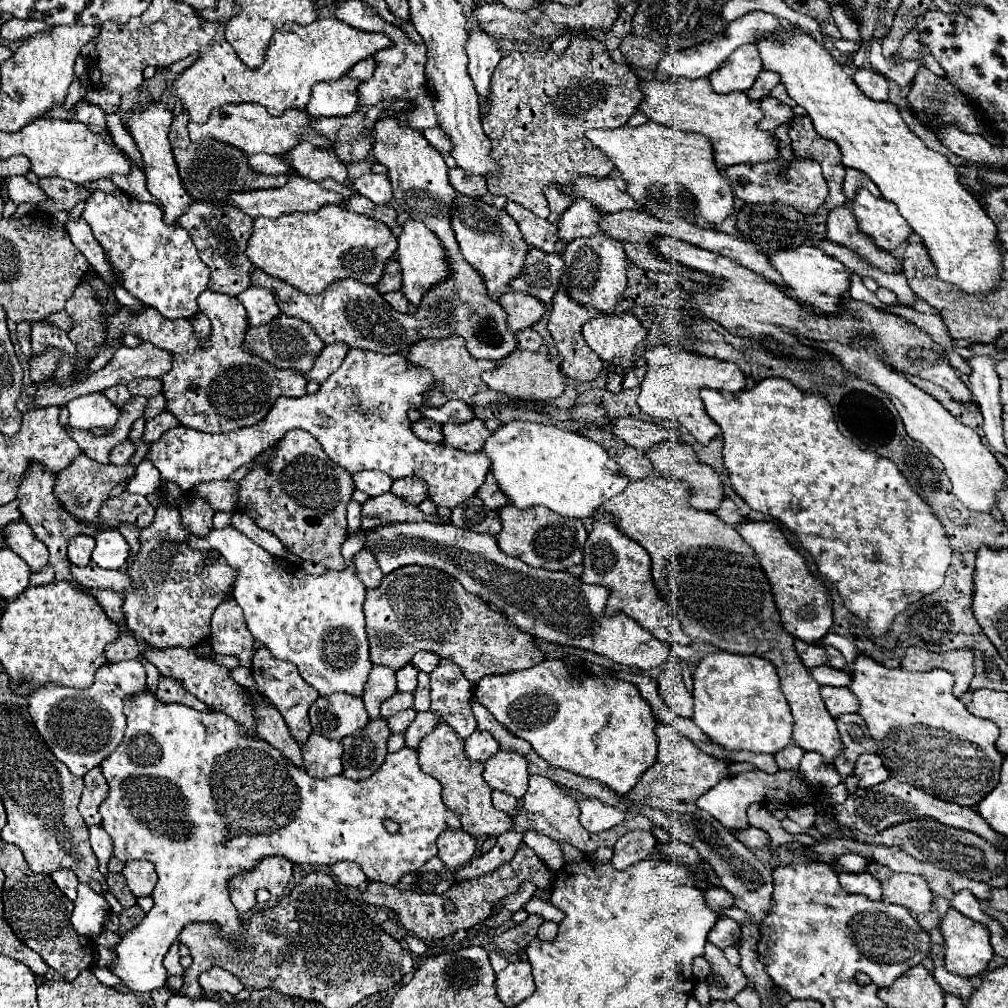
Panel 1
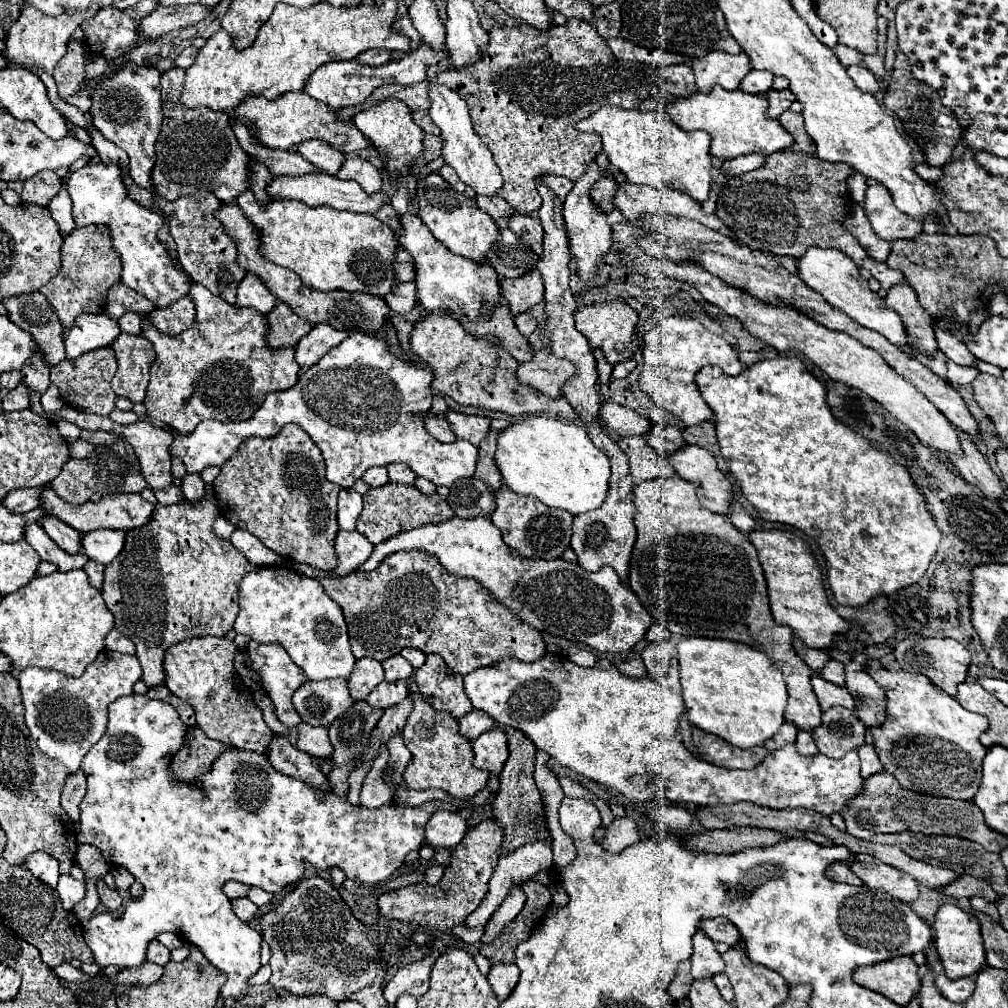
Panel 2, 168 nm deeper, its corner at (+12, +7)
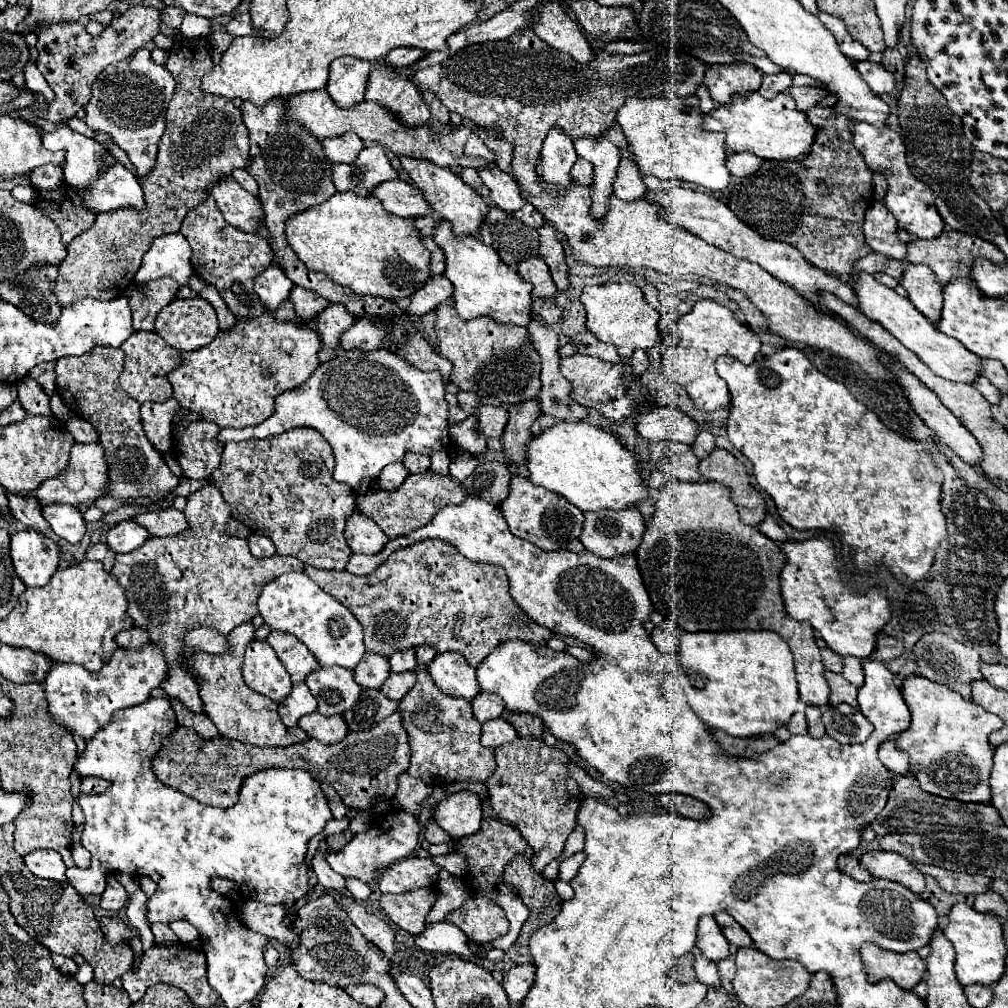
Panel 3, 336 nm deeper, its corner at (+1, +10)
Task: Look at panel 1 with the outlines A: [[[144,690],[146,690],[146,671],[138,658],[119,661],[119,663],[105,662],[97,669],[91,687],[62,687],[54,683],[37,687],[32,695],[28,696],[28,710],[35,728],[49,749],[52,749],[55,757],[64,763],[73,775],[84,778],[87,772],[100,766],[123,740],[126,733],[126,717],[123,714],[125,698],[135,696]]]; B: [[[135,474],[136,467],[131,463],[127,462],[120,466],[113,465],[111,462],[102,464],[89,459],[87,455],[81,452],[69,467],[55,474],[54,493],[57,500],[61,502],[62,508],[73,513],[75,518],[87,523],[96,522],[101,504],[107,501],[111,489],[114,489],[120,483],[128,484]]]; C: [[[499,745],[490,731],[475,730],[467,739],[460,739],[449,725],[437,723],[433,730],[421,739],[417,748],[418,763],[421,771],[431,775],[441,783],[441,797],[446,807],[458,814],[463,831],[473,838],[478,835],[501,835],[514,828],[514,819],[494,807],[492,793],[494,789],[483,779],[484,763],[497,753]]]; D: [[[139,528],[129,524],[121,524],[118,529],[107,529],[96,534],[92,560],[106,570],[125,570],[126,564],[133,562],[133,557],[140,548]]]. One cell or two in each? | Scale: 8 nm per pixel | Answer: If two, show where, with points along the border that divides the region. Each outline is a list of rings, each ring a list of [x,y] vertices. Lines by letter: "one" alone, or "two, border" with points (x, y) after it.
A: one
B: one
C: two, border (464, 740), (463, 749), (465, 755), (472, 761), (483, 764)
D: two, border (118, 529), (118, 532), (129, 548), (127, 563)

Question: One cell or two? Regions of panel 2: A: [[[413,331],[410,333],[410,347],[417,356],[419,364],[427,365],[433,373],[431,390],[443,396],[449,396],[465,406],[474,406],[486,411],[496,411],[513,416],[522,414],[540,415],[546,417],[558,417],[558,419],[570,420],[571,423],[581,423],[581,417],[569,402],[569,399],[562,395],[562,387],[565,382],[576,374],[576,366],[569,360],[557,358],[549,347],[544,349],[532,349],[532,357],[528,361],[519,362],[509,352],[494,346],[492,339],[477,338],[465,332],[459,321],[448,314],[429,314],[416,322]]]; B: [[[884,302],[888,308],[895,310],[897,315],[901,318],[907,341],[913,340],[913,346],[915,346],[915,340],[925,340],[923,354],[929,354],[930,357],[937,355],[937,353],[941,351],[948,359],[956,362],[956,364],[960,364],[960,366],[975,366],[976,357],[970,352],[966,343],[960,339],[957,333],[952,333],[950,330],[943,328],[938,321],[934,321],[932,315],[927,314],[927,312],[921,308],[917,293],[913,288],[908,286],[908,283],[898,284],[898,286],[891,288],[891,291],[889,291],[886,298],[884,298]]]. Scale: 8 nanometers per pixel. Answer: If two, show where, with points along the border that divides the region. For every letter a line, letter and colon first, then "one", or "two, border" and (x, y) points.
A: two, border (519, 362), (515, 371), (519, 381), (549, 397), (554, 398), (562, 395)
B: two, border (934, 321), (933, 335), (940, 350)

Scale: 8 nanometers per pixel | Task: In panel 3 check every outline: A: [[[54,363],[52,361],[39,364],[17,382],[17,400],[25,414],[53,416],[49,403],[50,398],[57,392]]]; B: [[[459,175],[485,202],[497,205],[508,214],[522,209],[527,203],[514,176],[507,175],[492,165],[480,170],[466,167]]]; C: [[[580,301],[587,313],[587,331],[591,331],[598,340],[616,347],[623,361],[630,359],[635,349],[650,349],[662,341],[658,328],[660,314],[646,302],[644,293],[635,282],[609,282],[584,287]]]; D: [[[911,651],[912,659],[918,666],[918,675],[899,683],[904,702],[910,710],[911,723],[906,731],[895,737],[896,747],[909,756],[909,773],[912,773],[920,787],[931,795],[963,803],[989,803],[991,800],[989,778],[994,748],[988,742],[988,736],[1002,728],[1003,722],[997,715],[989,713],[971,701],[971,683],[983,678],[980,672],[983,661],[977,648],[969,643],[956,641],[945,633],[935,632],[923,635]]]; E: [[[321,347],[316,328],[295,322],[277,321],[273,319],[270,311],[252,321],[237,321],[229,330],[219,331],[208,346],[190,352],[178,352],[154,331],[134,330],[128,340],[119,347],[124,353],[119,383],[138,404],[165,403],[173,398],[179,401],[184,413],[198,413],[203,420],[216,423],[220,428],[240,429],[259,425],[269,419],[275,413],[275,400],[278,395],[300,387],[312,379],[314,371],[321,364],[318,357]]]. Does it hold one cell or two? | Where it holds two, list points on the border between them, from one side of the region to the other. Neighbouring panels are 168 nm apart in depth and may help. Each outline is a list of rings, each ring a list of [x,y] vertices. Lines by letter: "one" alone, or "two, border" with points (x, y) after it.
A: two, border (27, 377), (32, 378), (49, 398)
B: two, border (478, 170), (479, 178), (489, 191), (488, 201)
C: one
D: two, border (918, 675), (920, 674), (925, 678), (942, 683), (954, 690), (965, 700), (970, 700)
E: two, border (181, 352), (181, 363), (167, 376), (173, 397)

